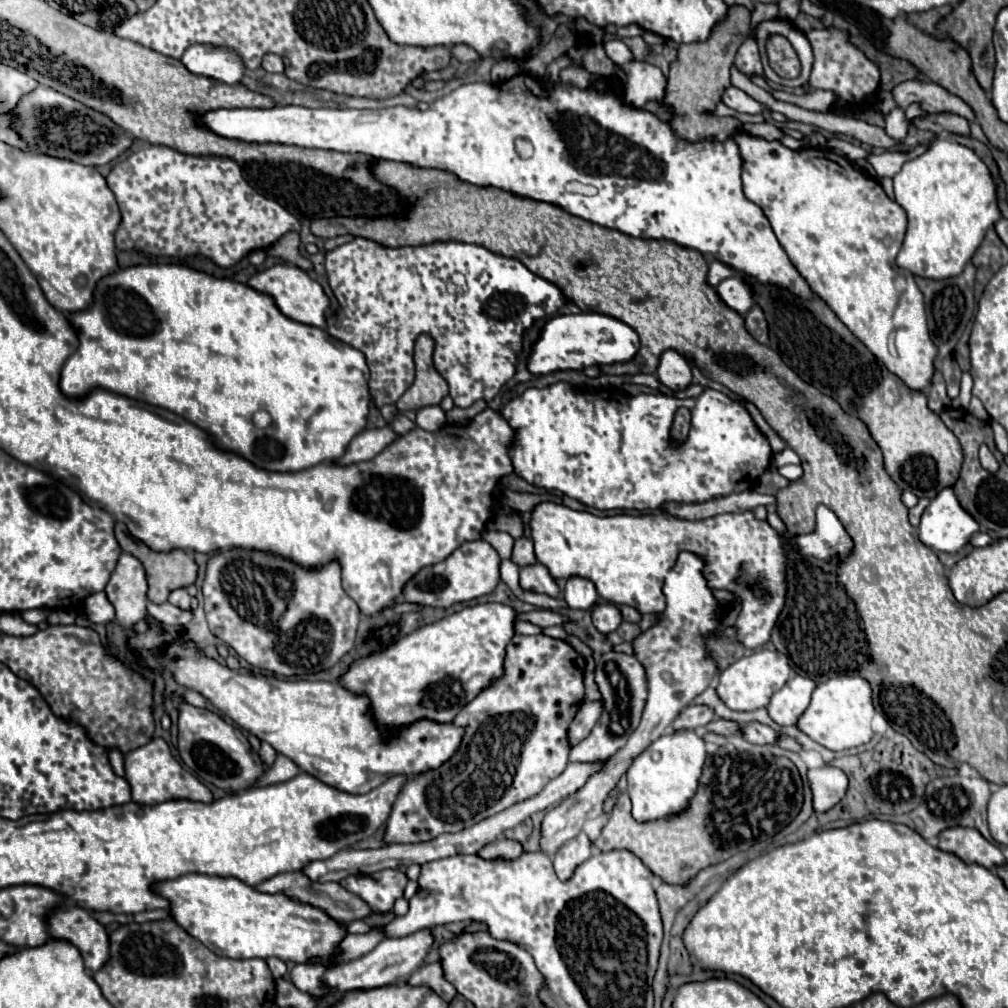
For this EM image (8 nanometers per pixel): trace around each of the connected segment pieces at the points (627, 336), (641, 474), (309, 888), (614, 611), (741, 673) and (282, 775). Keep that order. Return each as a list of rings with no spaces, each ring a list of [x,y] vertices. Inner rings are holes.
[[[596,312],[556,316],[544,326],[540,340],[534,344],[528,370],[532,374],[550,374],[556,370],[584,370],[584,366],[620,364],[632,360],[638,346],[638,334],[628,324],[612,316]]]
[[[556,382],[546,388],[528,388],[522,396],[510,400],[502,414],[516,430],[516,444],[510,450],[516,474],[538,488],[560,490],[596,510],[644,512],[658,508],[662,502],[698,504],[724,498],[754,488],[772,460],[772,448],[758,432],[748,410],[712,388],[704,388],[698,398],[686,402],[666,394],[628,396],[614,388],[586,392],[572,388],[568,382]],[[684,404],[692,414],[692,428],[688,440],[678,446],[670,440],[670,426],[674,412]]]
[[[286,872],[286,874],[276,874],[274,878],[262,882],[256,886],[260,892],[268,892],[268,894],[276,894],[276,892],[284,892],[286,896],[294,898],[294,900],[300,900],[300,902],[306,902],[306,904],[312,904],[312,906],[318,906],[322,908],[326,914],[330,914],[332,918],[336,920],[342,920],[342,922],[352,922],[352,920],[364,920],[372,914],[382,914],[382,912],[376,912],[372,910],[370,906],[366,906],[366,902],[362,902],[362,898],[358,898],[356,894],[350,894],[348,890],[344,890],[338,882],[326,882],[326,884],[318,884],[318,882],[310,882],[310,878],[306,878],[304,874],[296,874],[296,872]]]
[[[600,602],[592,608],[592,622],[602,634],[608,634],[608,632],[614,632],[620,626],[622,614],[620,614],[616,604]]]
[[[756,650],[750,656],[740,658],[738,662],[734,662],[732,666],[728,666],[720,676],[718,676],[718,696],[724,700],[724,704],[732,710],[758,710],[768,706],[770,696],[774,692],[778,692],[786,680],[790,678],[790,664],[788,658],[780,652],[772,652],[772,650]]]
[[[278,754],[278,758],[276,758],[276,762],[274,762],[274,766],[256,782],[256,786],[266,786],[266,784],[278,784],[278,782],[286,782],[286,780],[290,780],[290,778],[294,778],[296,774],[298,774],[300,770],[298,770],[298,766],[290,760],[290,758],[286,758],[286,756],[282,756],[282,754]]]

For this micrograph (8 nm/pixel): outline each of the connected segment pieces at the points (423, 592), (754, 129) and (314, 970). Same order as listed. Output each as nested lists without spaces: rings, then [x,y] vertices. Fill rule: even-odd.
[[[484,540],[466,542],[444,562],[420,570],[404,588],[404,600],[416,602],[422,606],[440,606],[450,608],[458,602],[470,602],[474,598],[490,594],[500,582],[500,556]]]
[[[768,122],[761,124],[747,123],[743,125],[743,130],[752,135],[762,137],[768,141],[780,140],[783,136],[785,136],[785,133],[781,129]]]
[[[296,964],[290,972],[290,980],[304,992],[312,992],[316,996],[326,994],[328,990],[322,986],[320,978],[328,970],[328,966],[312,966],[312,964]]]

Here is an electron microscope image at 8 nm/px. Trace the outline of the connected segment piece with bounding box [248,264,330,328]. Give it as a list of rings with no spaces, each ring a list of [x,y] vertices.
[[[278,264],[278,266],[272,266],[272,268],[264,270],[264,272],[254,274],[250,278],[248,286],[254,288],[254,290],[258,290],[258,292],[262,292],[262,294],[268,294],[274,300],[276,308],[284,316],[288,316],[288,318],[292,318],[296,322],[302,322],[302,324],[318,326],[318,328],[326,326],[326,312],[330,308],[330,300],[324,294],[322,286],[308,276],[308,272],[304,272],[304,270],[296,268],[296,266]]]

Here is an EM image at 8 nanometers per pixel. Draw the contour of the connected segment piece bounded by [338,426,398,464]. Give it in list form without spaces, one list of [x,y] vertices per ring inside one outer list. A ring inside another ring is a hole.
[[[388,426],[364,430],[362,434],[358,434],[350,442],[346,454],[342,458],[338,458],[338,462],[340,464],[354,464],[354,462],[370,460],[376,454],[380,454],[386,446],[390,446],[390,442],[394,442],[394,438],[398,438],[398,434]]]

